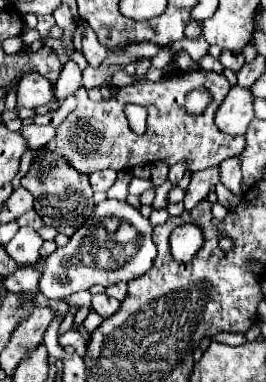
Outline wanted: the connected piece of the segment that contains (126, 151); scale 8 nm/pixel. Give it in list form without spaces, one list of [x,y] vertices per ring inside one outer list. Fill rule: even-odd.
[[[192,70],[192,72],[176,72],[170,76],[162,76],[158,82],[136,82],[132,86],[124,86],[118,88],[116,94],[110,100],[102,100],[102,102],[92,102],[86,94],[86,88],[78,88],[74,98],[76,98],[76,108],[62,120],[62,124],[56,128],[56,136],[42,148],[42,156],[38,156],[38,160],[42,160],[46,154],[60,154],[62,158],[66,158],[66,162],[72,162],[72,168],[80,170],[80,174],[92,174],[96,170],[132,170],[134,166],[142,166],[142,164],[152,164],[152,162],[166,162],[168,166],[174,166],[180,160],[188,160],[190,172],[194,170],[206,170],[208,166],[218,166],[222,160],[238,156],[244,146],[246,146],[246,138],[232,138],[232,134],[220,134],[216,122],[214,122],[214,114],[220,106],[220,102],[224,100],[224,96],[230,90],[230,82],[226,80],[224,74],[216,74],[216,72],[204,72],[204,70]],[[198,86],[208,86],[212,92],[212,102],[206,108],[204,114],[192,118],[186,114],[184,110],[184,96],[198,88]],[[126,104],[140,104],[148,110],[148,124],[146,124],[146,132],[142,136],[134,134],[128,126],[126,114],[124,114],[124,106]]]

